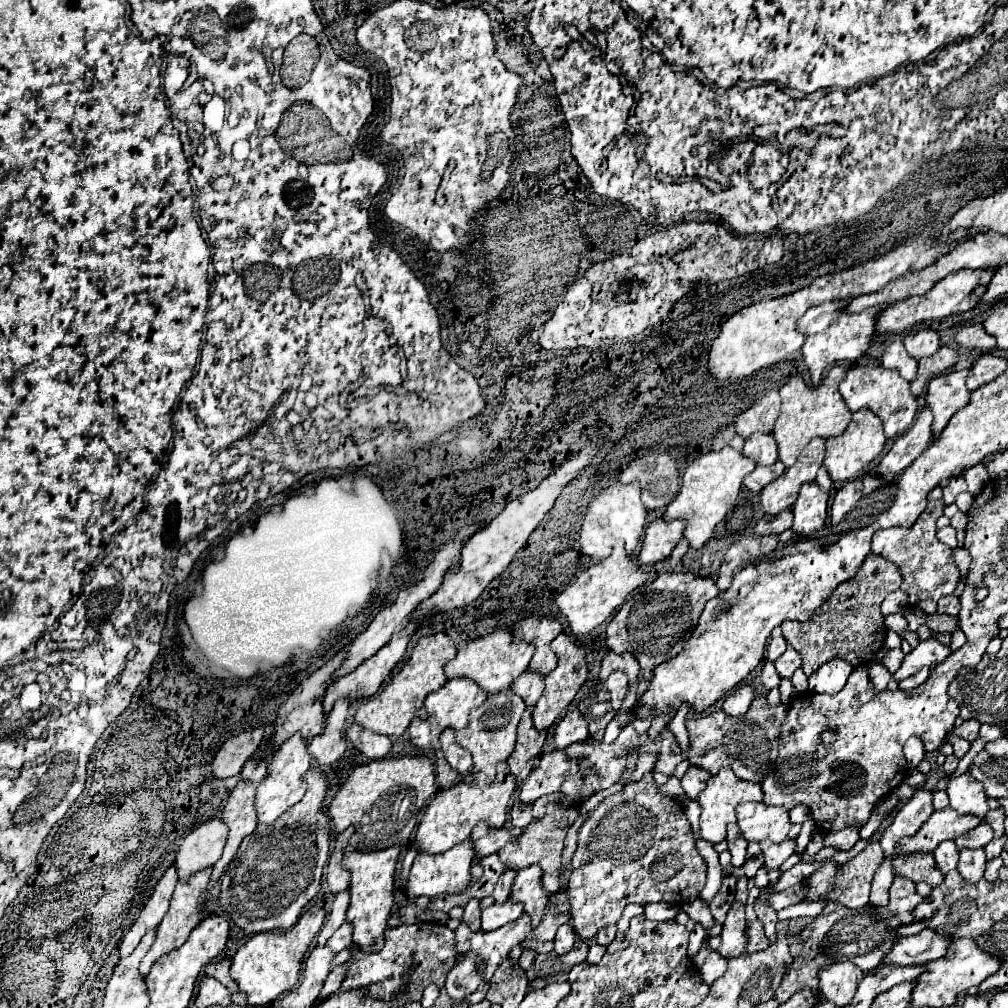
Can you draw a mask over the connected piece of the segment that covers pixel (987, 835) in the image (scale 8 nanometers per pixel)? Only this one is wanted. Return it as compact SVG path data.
M982 822L972 832L956 838L956 846L958 846L958 850L962 850L962 848L982 848L990 840L992 840L992 828L986 822Z

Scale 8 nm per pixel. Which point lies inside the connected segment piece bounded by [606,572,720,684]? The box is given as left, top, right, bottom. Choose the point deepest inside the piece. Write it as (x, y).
(654, 629)

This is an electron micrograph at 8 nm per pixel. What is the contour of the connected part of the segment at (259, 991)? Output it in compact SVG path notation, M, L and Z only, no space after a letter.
M314 906L314 908L306 910L290 930L274 930L274 932L254 934L236 952L236 956L232 958L230 976L238 982L240 990L244 990L248 994L250 1006L266 1006L266 1004L274 1002L280 994L292 990L298 984L304 954L308 952L310 944L314 942L316 934L320 932L322 920L324 920L324 910Z

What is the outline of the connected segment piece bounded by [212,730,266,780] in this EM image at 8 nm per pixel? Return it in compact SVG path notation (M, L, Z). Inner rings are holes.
M254 730L254 732L244 732L226 740L226 744L220 748L220 752L212 762L214 776L224 780L240 774L244 762L258 750L264 736L266 736L266 730Z

